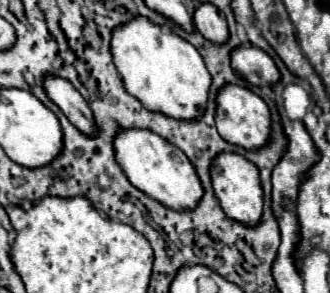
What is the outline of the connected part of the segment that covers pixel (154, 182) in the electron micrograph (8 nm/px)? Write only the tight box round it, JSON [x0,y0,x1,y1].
[115,128,203,210]

